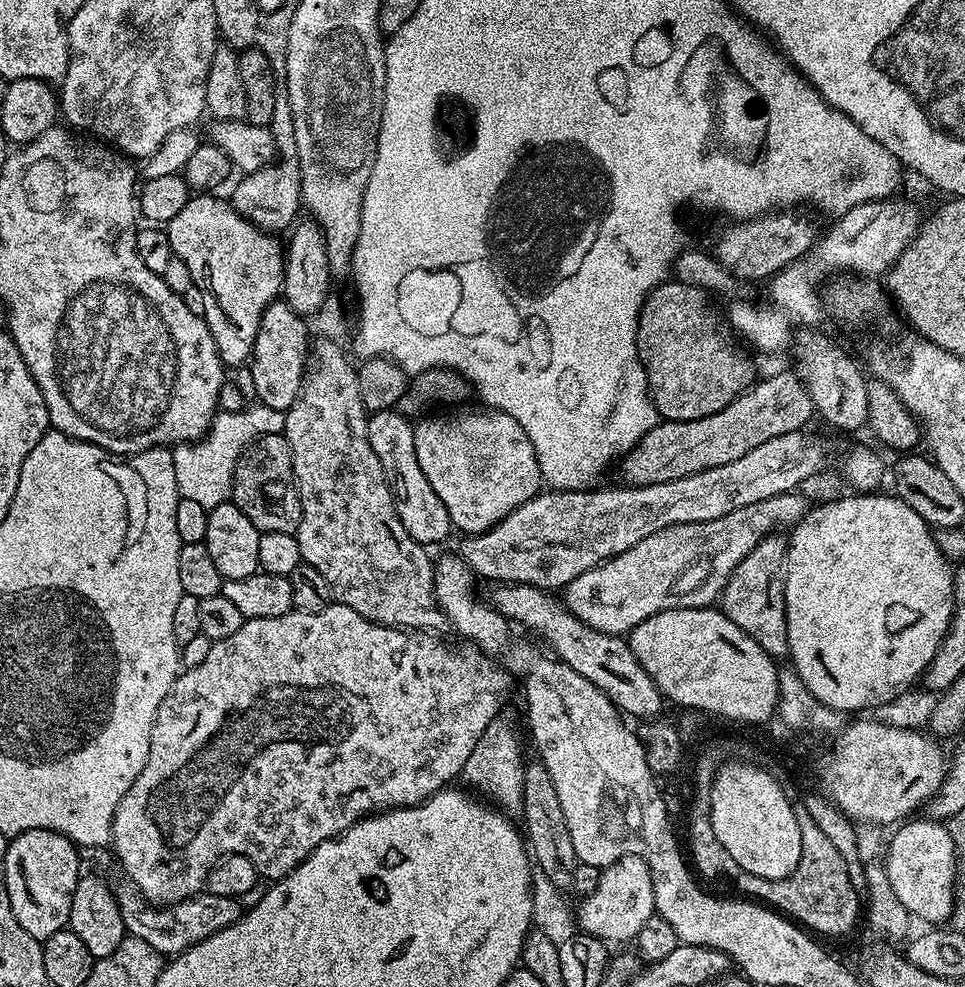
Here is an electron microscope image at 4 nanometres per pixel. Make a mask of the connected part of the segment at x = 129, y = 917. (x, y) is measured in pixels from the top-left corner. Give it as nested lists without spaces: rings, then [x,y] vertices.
[[[124,882],[121,888],[117,887],[115,894],[125,933],[142,938],[142,942],[150,942],[154,950],[158,950],[168,958],[178,956],[190,946],[210,938],[210,934],[230,926],[242,915],[241,906],[236,898],[215,896],[209,891],[191,896],[189,900],[183,900],[177,904],[169,904],[167,907],[149,904],[128,882]]]

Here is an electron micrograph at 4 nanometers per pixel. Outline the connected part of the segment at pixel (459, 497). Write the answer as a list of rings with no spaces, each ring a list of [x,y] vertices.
[[[472,408],[469,412],[456,410],[448,417],[428,416],[414,427],[418,466],[422,466],[422,474],[426,474],[434,494],[442,498],[442,506],[446,506],[446,514],[450,514],[453,529],[468,536],[490,530],[499,520],[506,518],[506,514],[522,506],[522,502],[534,498],[542,488],[538,458],[534,446],[530,446],[530,438],[526,438],[526,430],[522,430],[510,414],[499,412],[497,408],[480,408]]]

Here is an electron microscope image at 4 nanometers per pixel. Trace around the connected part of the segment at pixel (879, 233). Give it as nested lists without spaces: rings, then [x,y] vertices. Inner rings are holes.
[[[900,199],[872,200],[845,212],[833,223],[836,225],[825,236],[823,233],[817,239],[809,255],[794,261],[790,266],[786,266],[783,272],[771,277],[767,285],[768,296],[772,299],[769,308],[756,309],[748,304],[736,304],[726,312],[728,323],[749,345],[752,343],[760,352],[776,352],[787,344],[789,347],[794,336],[794,332],[788,329],[792,320],[796,324],[804,324],[800,326],[812,326],[820,316],[820,308],[822,312],[821,293],[819,296],[818,293],[812,292],[819,276],[824,276],[827,272],[845,272],[859,274],[864,278],[876,278],[879,277],[879,272],[880,275],[887,273],[906,250],[908,243],[920,231],[922,215],[920,216],[914,205]]]

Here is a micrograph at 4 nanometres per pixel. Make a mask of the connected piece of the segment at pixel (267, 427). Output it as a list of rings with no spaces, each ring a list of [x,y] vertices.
[[[259,402],[237,412],[217,411],[205,436],[195,442],[177,444],[171,449],[176,475],[176,489],[181,497],[191,498],[210,509],[232,499],[232,475],[245,448],[260,436],[284,431],[284,413]]]

